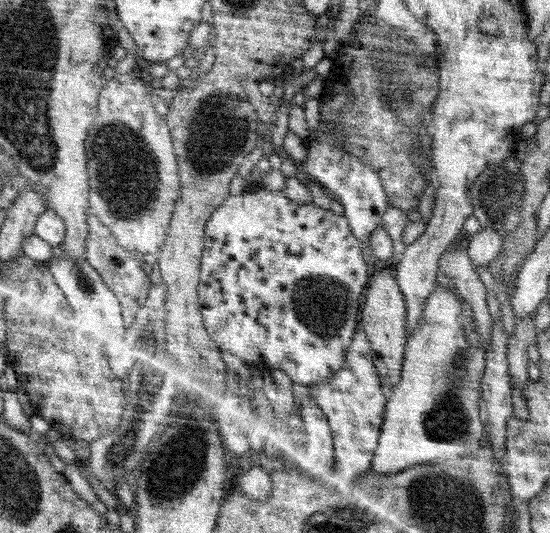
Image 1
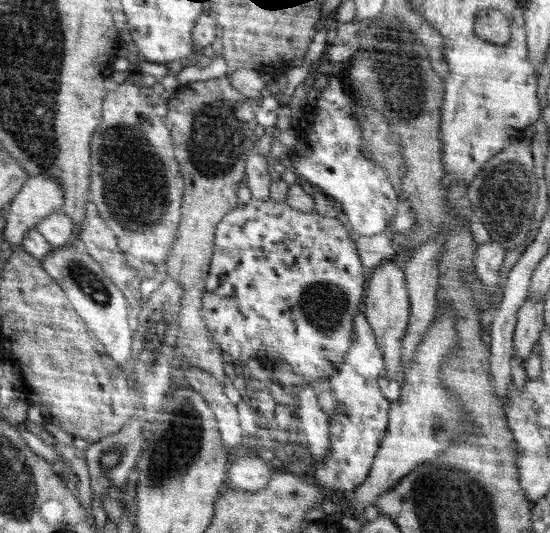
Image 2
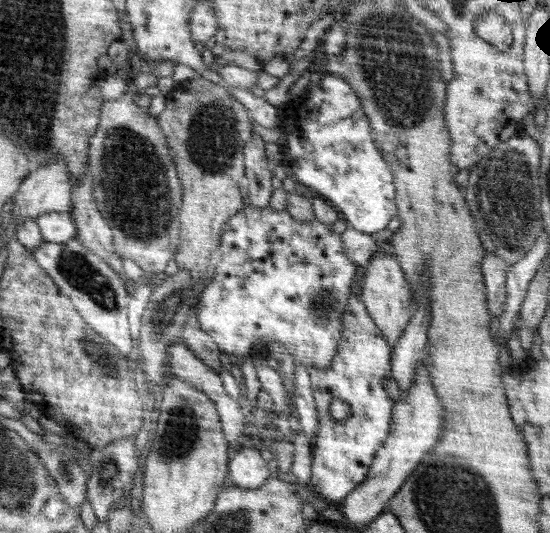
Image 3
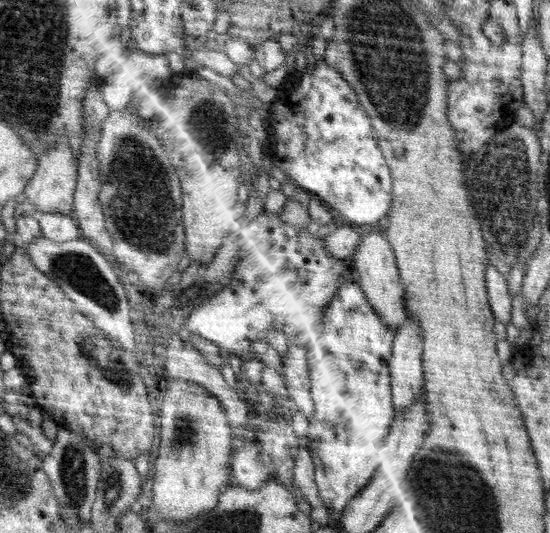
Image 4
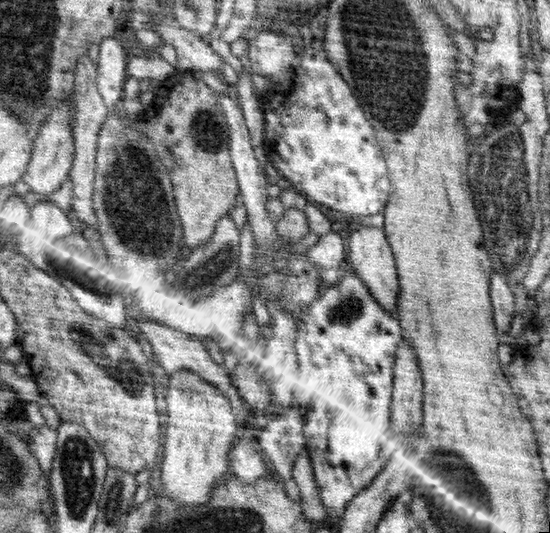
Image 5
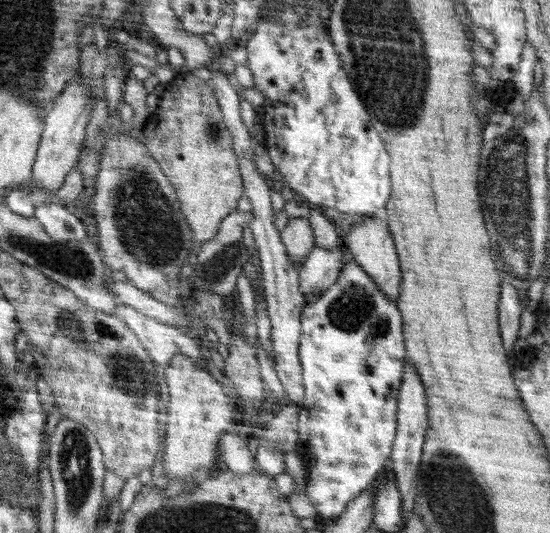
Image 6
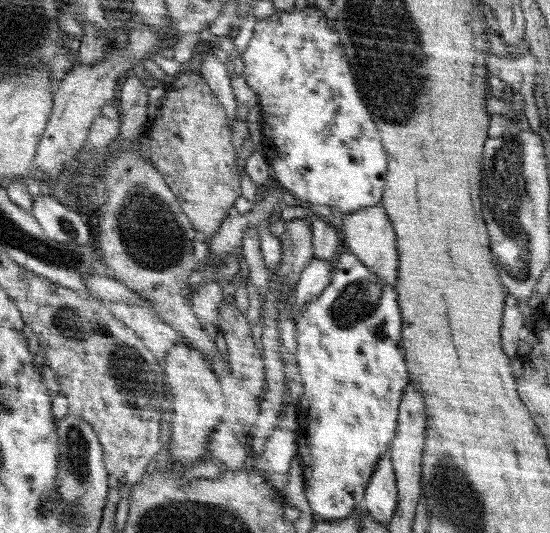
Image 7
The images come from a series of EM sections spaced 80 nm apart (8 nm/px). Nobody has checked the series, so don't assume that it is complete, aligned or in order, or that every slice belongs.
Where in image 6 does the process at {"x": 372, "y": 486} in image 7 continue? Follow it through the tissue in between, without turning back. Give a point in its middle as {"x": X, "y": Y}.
{"x": 387, "y": 499}

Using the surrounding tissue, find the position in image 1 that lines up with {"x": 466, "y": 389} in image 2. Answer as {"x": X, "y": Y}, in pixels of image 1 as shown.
{"x": 462, "y": 387}

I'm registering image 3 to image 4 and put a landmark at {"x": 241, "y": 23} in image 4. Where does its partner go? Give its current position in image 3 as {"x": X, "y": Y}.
{"x": 244, "y": 27}

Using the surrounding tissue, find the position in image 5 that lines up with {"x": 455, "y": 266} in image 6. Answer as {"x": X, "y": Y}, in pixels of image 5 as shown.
{"x": 451, "y": 263}

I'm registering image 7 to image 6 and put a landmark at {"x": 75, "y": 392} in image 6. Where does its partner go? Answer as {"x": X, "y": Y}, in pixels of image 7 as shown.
{"x": 75, "y": 392}

